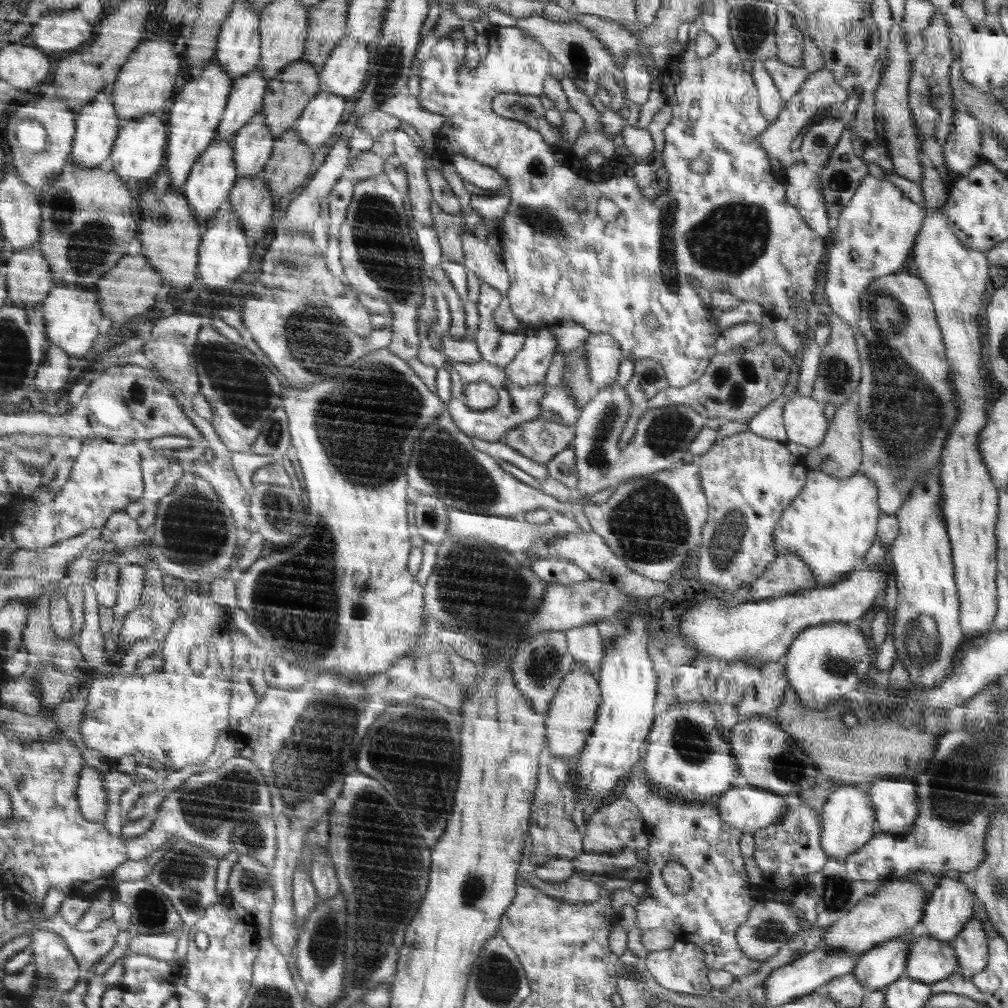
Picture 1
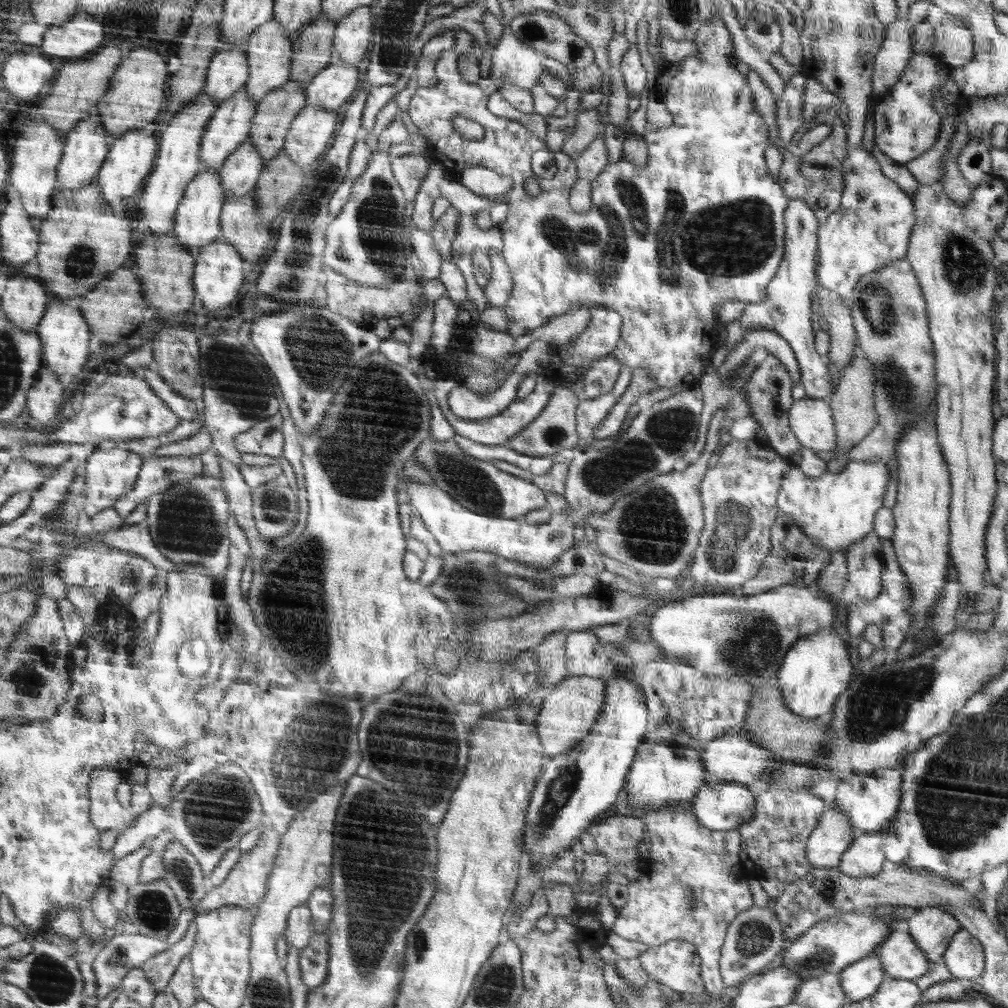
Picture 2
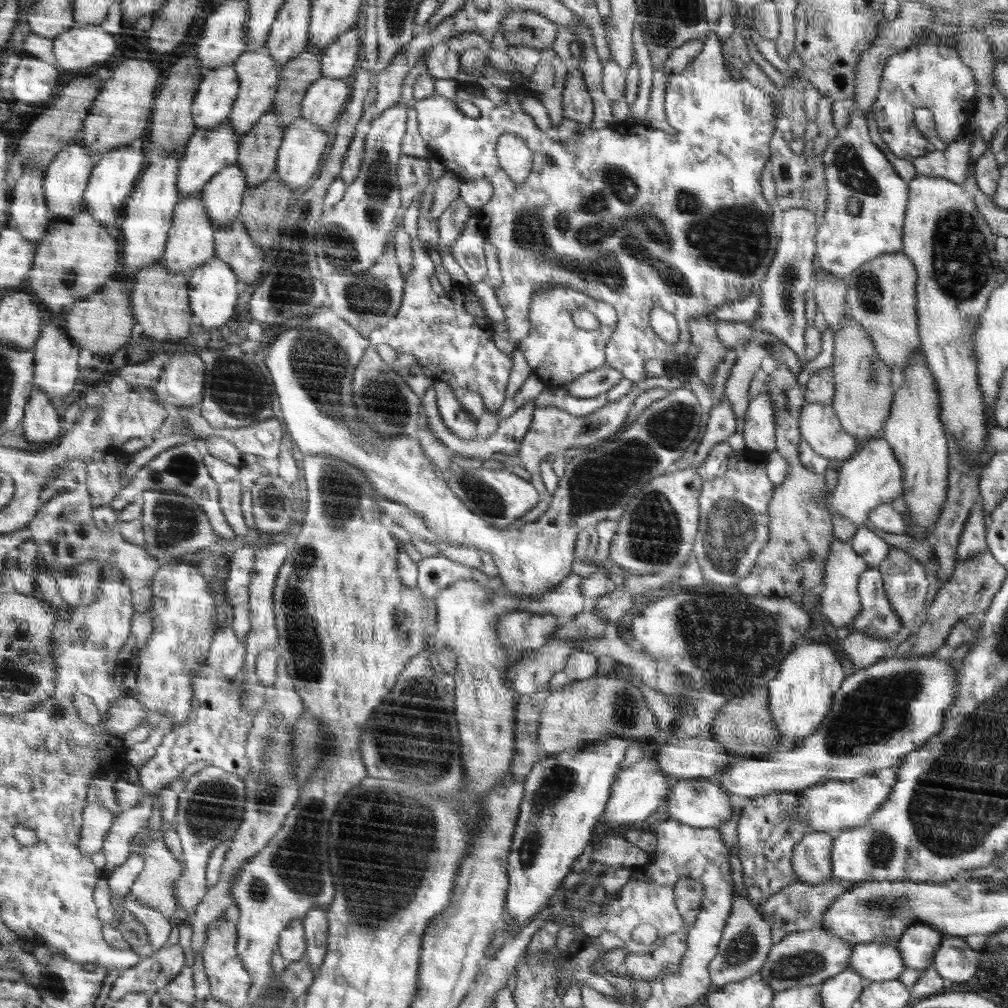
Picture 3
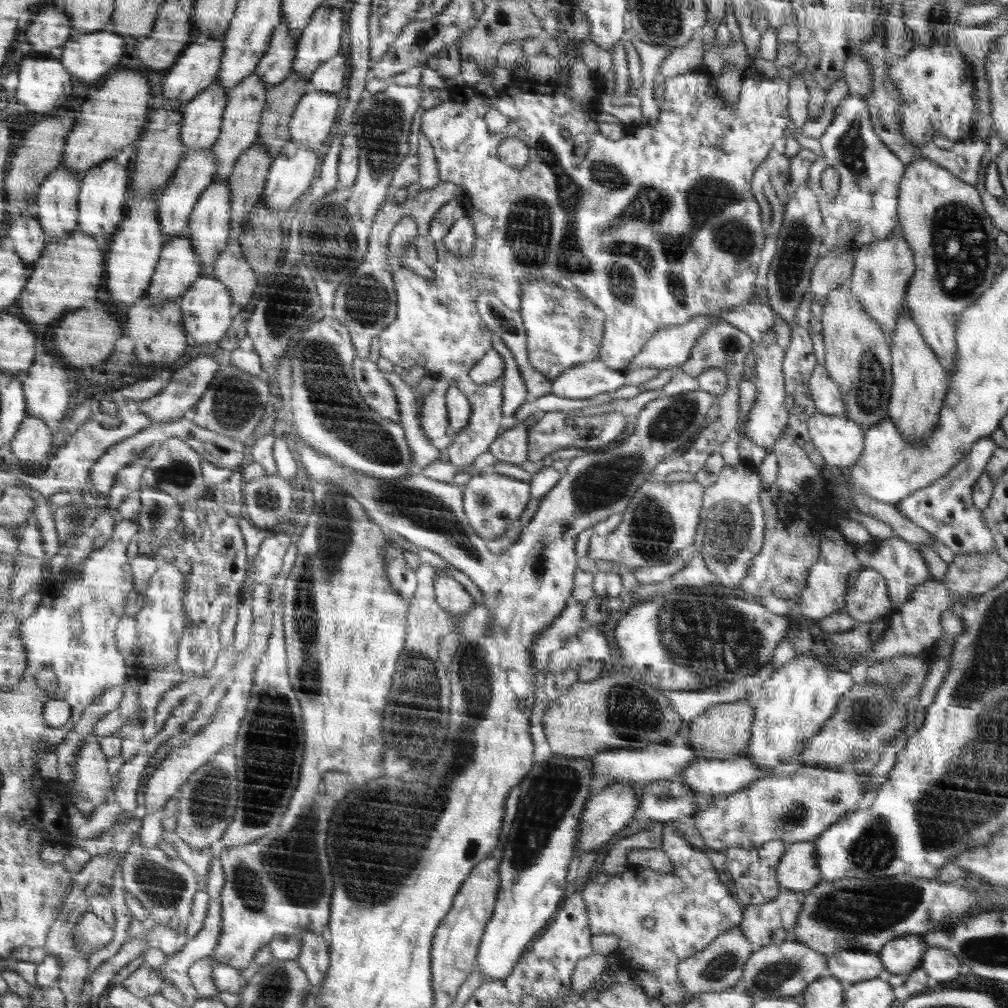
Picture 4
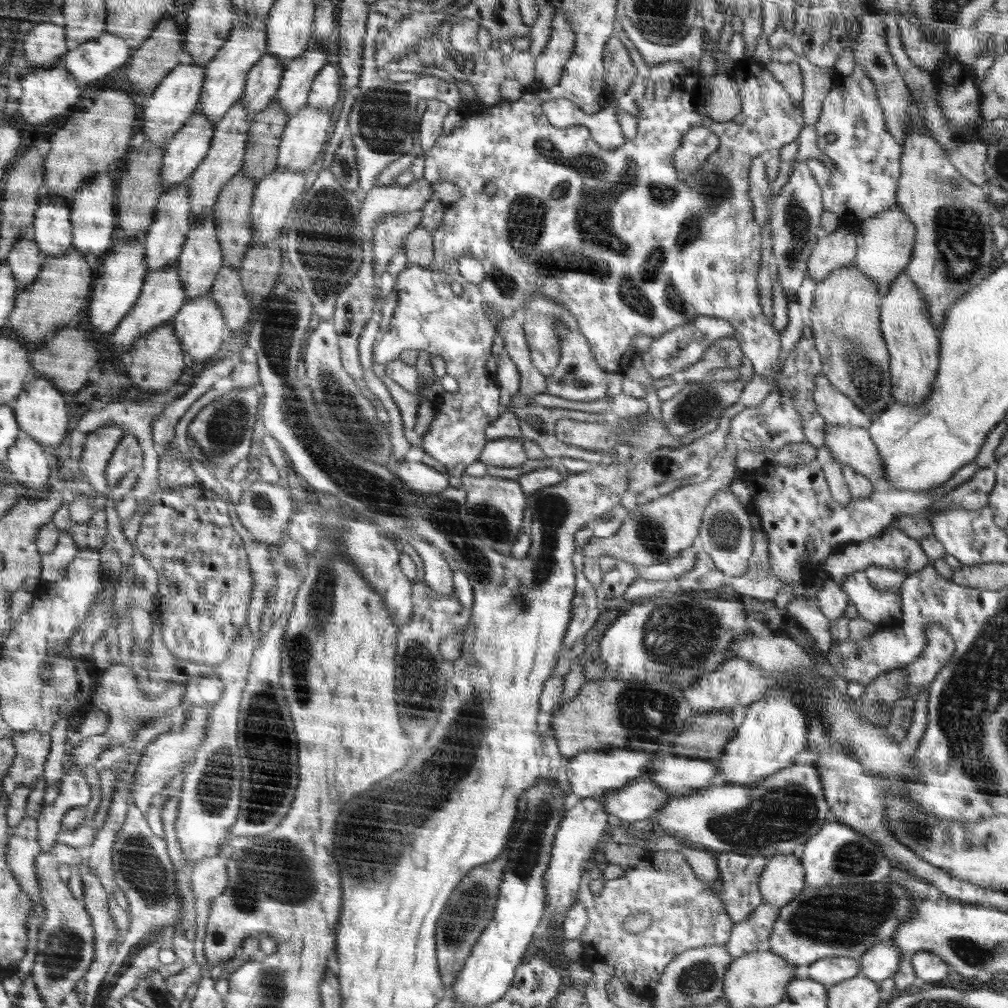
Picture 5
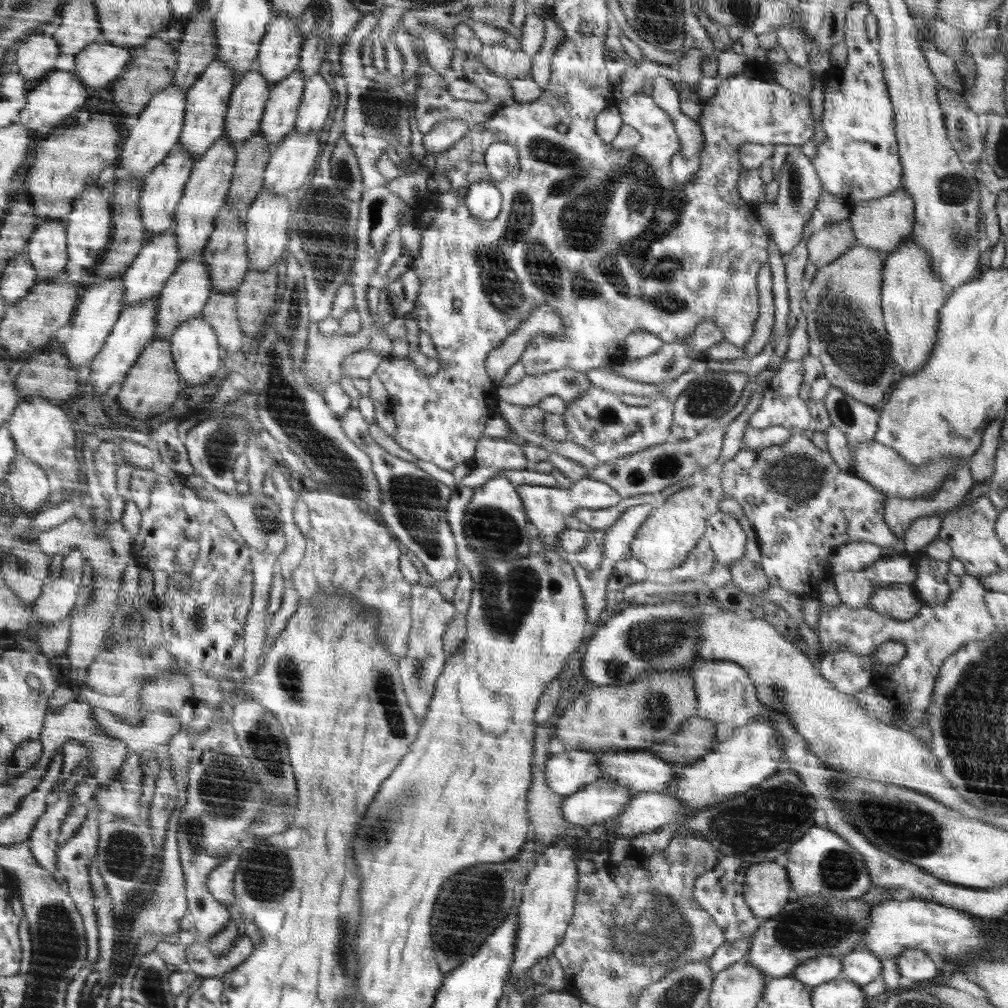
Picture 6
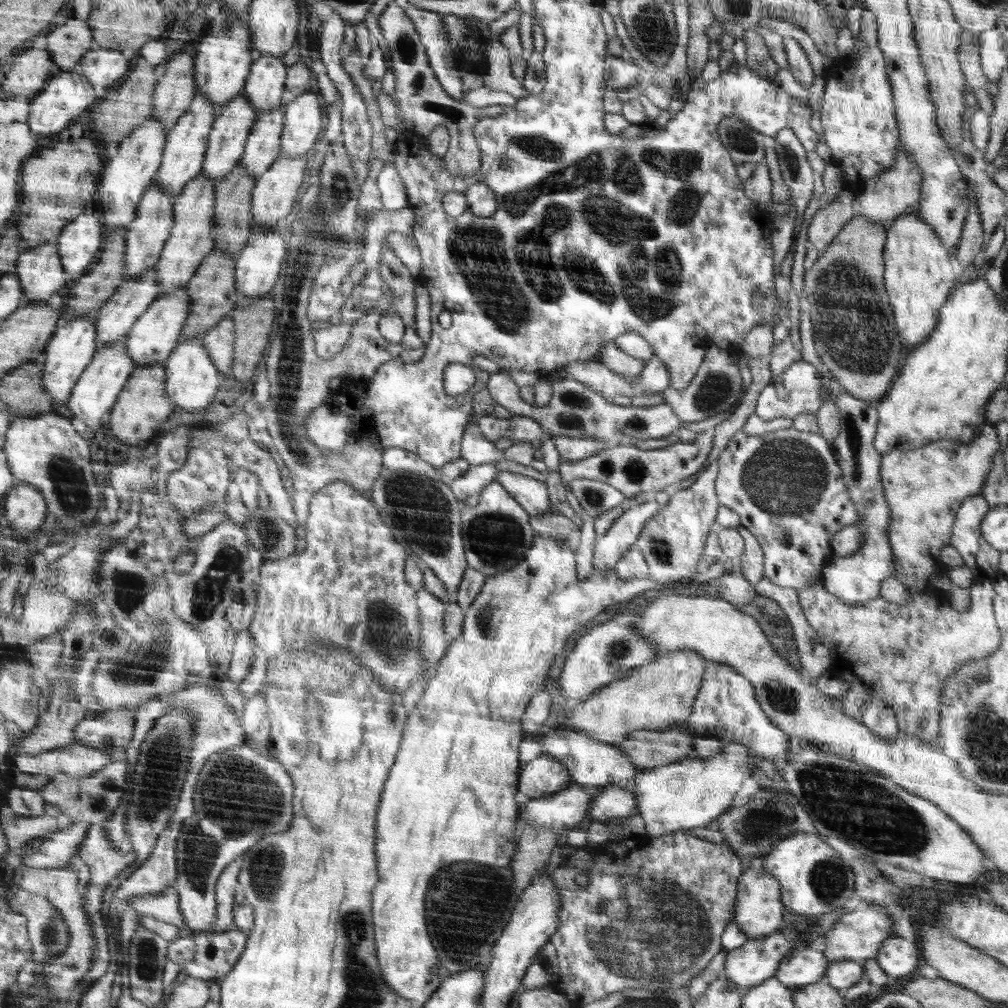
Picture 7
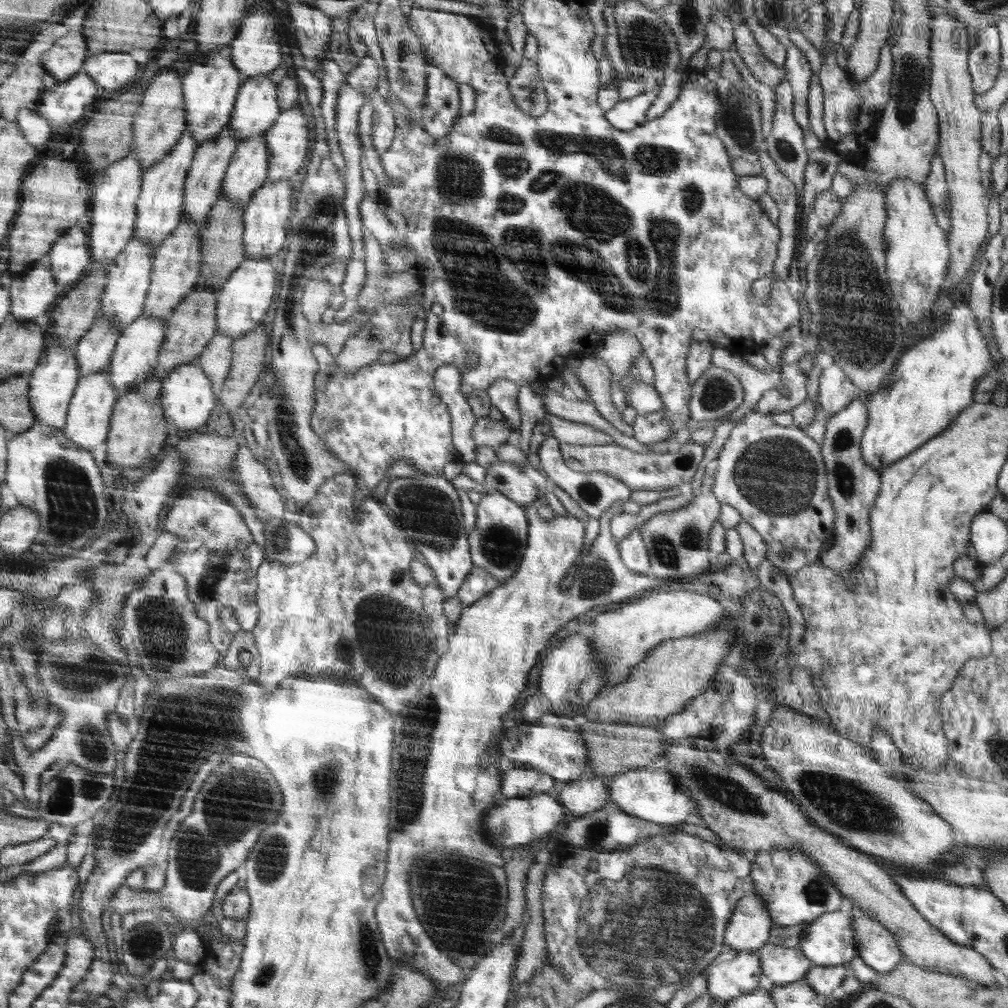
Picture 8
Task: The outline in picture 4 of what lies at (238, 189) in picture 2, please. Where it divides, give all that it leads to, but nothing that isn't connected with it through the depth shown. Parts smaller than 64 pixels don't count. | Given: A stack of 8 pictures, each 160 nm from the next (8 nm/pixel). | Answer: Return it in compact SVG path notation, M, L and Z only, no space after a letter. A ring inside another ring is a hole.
M216 180L199 196L199 202L190 216L190 223L187 226L191 235L191 243L195 245L195 252L198 252L199 260L202 260L202 272L200 275L212 273L212 263L219 258L223 248L227 247L230 222L232 220L232 192L228 180Z

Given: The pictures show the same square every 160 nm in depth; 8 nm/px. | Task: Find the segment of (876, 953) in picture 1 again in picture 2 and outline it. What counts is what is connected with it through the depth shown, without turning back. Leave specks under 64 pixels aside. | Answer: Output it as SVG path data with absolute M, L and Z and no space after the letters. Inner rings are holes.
M874 954L844 968L839 975L842 976L842 989L849 1003L870 998L887 978L883 962Z

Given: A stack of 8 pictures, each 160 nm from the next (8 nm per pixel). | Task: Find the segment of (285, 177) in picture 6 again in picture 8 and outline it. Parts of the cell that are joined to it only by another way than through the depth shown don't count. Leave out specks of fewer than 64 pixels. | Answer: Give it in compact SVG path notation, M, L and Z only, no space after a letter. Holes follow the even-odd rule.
M286 180L264 183L256 191L248 203L246 212L243 215L244 220L244 245L246 247L246 258L267 258L274 256L282 250L282 244L286 240L286 220L292 214L292 186Z

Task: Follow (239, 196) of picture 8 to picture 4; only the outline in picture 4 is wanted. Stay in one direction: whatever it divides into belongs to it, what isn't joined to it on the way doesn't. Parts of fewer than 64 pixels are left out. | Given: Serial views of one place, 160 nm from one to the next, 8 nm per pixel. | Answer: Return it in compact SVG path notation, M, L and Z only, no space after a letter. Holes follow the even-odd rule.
M324 2L311 16L311 22L299 34L298 52L292 71L310 78L315 70L338 54L342 40L342 7Z

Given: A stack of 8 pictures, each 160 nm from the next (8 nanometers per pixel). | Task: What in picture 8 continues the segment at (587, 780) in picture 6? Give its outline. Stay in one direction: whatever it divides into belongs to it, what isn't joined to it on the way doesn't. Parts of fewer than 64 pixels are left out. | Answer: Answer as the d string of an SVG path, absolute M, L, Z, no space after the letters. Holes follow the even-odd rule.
M509 767L504 773L500 794L506 799L531 797L538 793L553 792L557 784L555 777L539 769Z

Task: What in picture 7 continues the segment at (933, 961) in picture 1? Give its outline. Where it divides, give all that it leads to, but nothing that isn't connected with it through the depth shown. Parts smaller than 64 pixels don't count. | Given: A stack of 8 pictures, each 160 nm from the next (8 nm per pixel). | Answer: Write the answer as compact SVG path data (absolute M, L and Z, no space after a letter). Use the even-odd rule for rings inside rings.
M796 948L792 954L782 960L779 972L774 976L788 987L799 988L807 984L814 984L826 974L830 961L818 949Z

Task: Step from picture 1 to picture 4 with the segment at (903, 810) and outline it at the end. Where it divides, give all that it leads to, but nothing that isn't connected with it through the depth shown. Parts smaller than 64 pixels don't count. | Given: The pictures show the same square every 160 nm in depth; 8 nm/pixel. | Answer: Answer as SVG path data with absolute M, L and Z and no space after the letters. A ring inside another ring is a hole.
M901 731L898 739L882 750L881 758L869 774L857 774L846 768L804 767L790 776L772 774L740 791L710 796L709 803L705 807L700 806L702 811L692 816L692 826L700 832L707 849L722 853L727 850L752 851L778 840L787 847L798 842L814 841L846 818L848 812L857 810L858 802L868 791L878 790L887 782L907 737L908 734L902 735Z

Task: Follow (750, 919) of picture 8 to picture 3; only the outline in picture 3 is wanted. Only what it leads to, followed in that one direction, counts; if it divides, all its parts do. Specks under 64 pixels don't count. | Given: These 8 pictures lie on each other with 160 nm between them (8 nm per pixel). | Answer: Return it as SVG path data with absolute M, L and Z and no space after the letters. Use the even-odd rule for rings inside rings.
M812 832L796 844L792 869L800 881L819 884L830 879L836 838L836 834Z

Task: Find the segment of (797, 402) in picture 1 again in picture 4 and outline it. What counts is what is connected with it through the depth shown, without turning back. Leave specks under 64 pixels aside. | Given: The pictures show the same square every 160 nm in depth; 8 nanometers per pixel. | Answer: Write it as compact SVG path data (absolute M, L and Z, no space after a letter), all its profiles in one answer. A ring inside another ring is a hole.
M815 411L808 421L808 430L826 465L850 470L863 455L865 428L846 416Z

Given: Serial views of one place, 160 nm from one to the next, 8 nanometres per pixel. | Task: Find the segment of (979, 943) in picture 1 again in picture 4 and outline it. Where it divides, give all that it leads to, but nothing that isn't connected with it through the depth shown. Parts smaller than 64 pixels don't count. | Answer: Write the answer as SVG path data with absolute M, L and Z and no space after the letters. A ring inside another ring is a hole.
M931 947L924 955L921 968L933 982L954 980L958 974L962 974L962 965L957 956L945 948Z

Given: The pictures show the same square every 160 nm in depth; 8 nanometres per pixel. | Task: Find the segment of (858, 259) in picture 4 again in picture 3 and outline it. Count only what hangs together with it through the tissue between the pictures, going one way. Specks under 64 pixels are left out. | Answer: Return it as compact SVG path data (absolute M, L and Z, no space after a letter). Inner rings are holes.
M902 250L872 259L872 264L864 264L864 268L860 268L856 276L849 276L847 282L849 315L863 324L864 330L874 341L880 360L899 377L903 377L912 360L921 355L916 316L917 282L915 264Z

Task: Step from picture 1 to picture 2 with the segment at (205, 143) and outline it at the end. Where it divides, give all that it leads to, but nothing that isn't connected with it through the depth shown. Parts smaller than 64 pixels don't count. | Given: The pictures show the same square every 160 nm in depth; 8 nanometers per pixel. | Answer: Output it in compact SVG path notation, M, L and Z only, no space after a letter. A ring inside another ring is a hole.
M201 91L194 102L181 108L176 115L172 115L168 126L162 131L155 171L146 180L138 202L138 211L141 208L147 233L162 236L175 225L175 214L185 195L187 184L200 172L202 138L219 104L220 102L210 93Z

